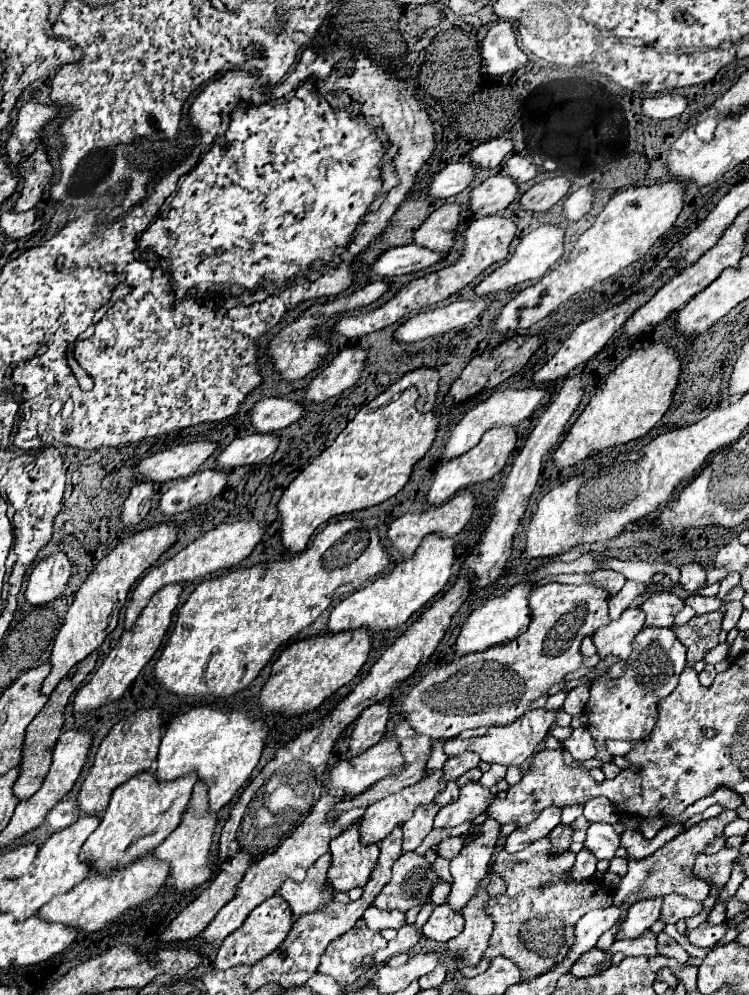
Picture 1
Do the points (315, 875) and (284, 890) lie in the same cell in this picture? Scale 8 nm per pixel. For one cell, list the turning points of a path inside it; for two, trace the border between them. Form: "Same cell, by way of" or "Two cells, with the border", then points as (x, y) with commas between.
Same cell, by way of (290, 896)

